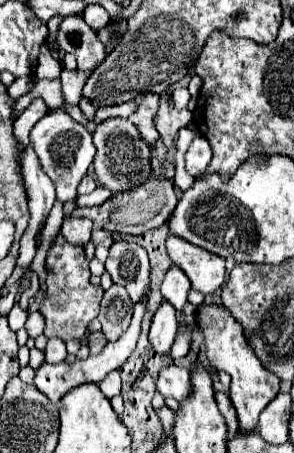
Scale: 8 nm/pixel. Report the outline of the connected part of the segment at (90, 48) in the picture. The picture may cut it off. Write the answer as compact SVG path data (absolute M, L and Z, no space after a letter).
M64 17L56 39L66 39L66 49L78 59L78 69L82 71L92 69L104 59L104 43L82 17Z

